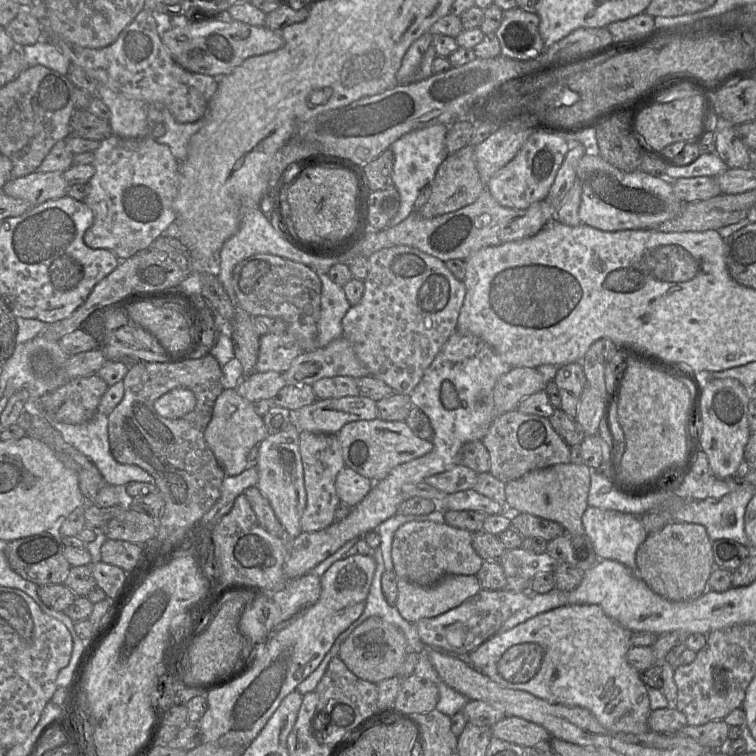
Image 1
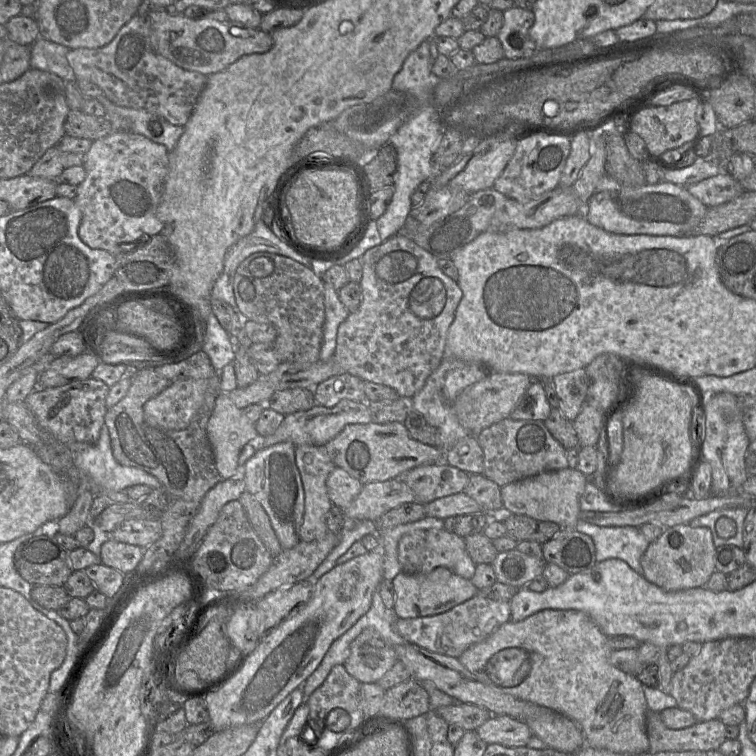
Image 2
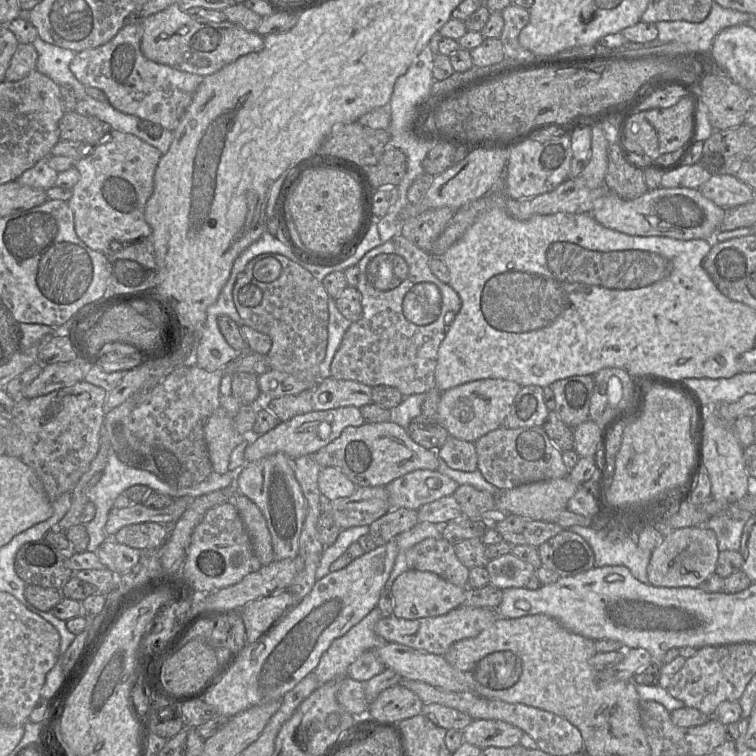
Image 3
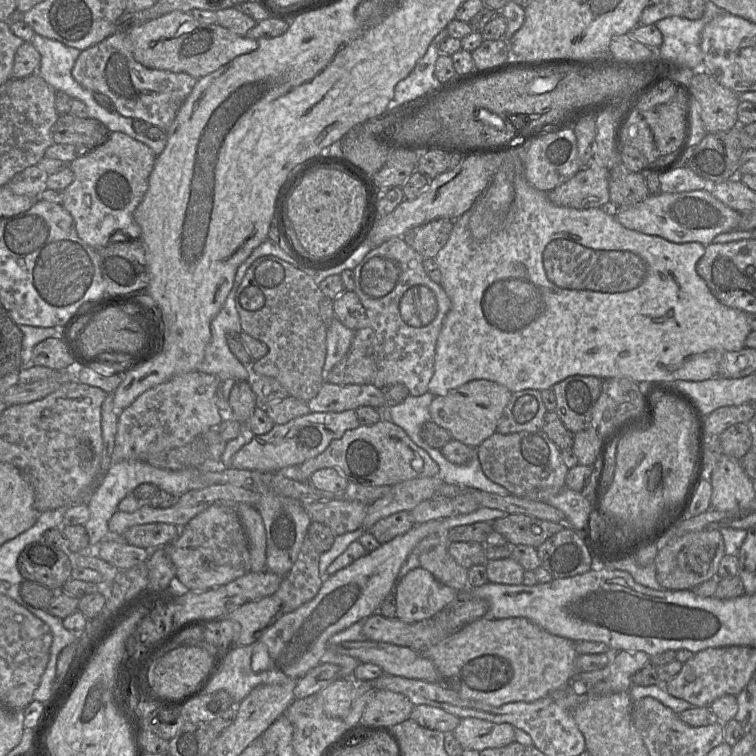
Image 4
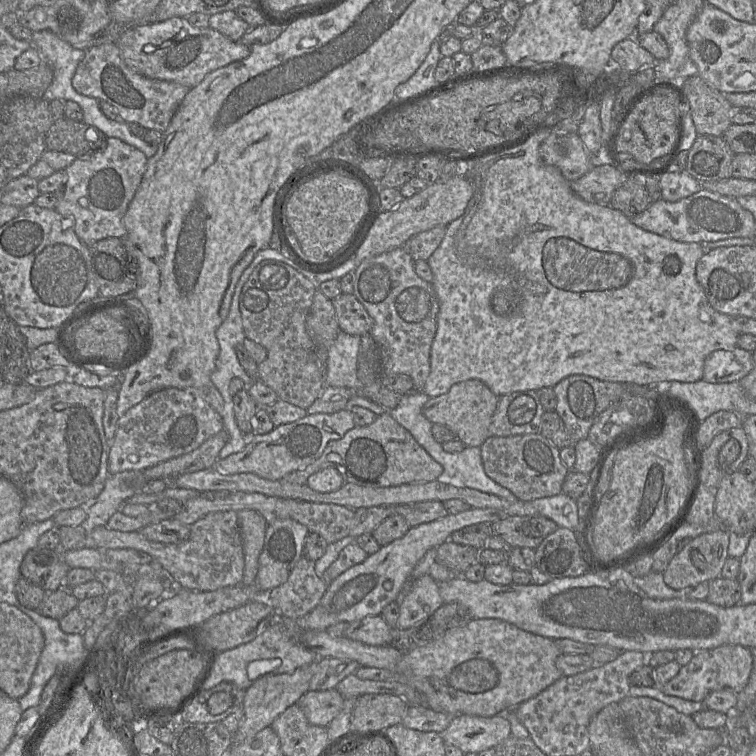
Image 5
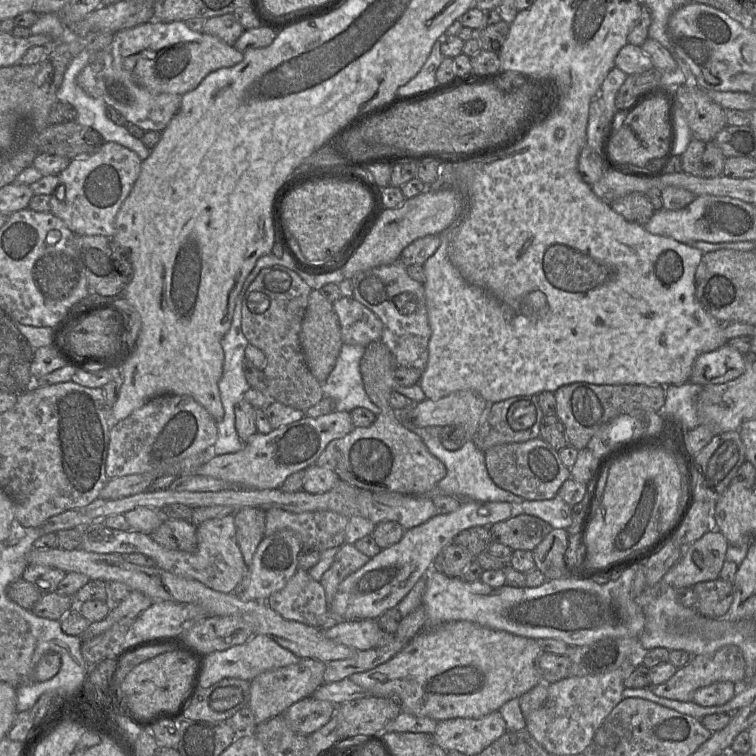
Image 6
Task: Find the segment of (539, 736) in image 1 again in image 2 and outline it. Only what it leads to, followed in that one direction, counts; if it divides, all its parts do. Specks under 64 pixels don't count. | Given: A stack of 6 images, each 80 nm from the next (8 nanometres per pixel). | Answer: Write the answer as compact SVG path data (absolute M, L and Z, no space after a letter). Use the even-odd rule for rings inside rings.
M492 715L475 731L487 744L500 744L506 747L527 746L532 737L525 721L510 716Z

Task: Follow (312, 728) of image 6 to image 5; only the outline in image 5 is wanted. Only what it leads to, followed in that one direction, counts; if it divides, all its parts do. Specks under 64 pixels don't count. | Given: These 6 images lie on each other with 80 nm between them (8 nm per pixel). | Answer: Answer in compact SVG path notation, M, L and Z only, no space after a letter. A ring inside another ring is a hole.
M335 689L308 691L297 702L307 720L326 727L342 710L343 696Z

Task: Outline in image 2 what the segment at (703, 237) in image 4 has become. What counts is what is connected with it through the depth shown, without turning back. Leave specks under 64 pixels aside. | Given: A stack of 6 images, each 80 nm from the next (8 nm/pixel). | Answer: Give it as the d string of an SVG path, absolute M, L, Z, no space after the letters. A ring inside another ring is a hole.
M605 175L598 184L585 207L577 215L585 217L592 225L606 232L621 235L655 235L655 236L693 236L694 229L707 213L708 207L691 195L686 187L671 182L639 187L623 186L612 177Z

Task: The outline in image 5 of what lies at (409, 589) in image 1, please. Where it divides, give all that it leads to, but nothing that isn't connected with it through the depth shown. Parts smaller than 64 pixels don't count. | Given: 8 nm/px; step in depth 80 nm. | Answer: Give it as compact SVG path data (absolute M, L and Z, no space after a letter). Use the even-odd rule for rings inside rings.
M429 574L422 575L399 604L396 629L406 630L424 622L443 604L439 583Z

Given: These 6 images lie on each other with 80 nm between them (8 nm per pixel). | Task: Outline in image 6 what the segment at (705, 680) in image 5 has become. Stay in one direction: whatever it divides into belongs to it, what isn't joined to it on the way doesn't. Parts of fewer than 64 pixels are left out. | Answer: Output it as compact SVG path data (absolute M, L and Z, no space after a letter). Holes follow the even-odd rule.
M727 645L714 653L693 656L691 660L665 683L651 685L650 690L657 696L681 702L690 702L694 692L716 682L730 681L734 684L744 683L746 661L741 650L735 645Z

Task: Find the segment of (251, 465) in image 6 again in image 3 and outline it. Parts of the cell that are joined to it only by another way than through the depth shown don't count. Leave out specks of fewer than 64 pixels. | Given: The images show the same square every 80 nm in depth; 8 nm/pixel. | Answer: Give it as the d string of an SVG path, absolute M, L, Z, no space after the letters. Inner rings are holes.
M354 406L326 411L311 411L280 422L263 435L252 436L252 443L249 443L245 448L244 458L246 463L250 463L276 453L283 453L291 460L304 455L313 455L337 439L345 428L360 427L363 424L365 424L365 420L360 408Z

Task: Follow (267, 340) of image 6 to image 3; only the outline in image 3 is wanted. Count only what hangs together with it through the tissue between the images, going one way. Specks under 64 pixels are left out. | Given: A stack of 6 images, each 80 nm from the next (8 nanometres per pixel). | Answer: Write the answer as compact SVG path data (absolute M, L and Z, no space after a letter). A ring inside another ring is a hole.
M264 253L252 259L238 274L233 299L243 324L271 338L271 349L265 355L269 370L285 372L308 382L309 390L312 391L320 383L320 365L328 345L329 295L322 281L285 256Z

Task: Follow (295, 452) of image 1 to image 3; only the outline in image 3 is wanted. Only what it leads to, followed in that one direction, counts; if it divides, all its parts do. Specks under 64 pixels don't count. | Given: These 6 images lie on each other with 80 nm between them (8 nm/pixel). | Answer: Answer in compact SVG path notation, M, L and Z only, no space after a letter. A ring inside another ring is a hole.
M276 453L255 462L245 463L236 478L235 488L254 502L265 517L275 560L295 558L306 518L306 501L294 474L293 460L283 453Z

